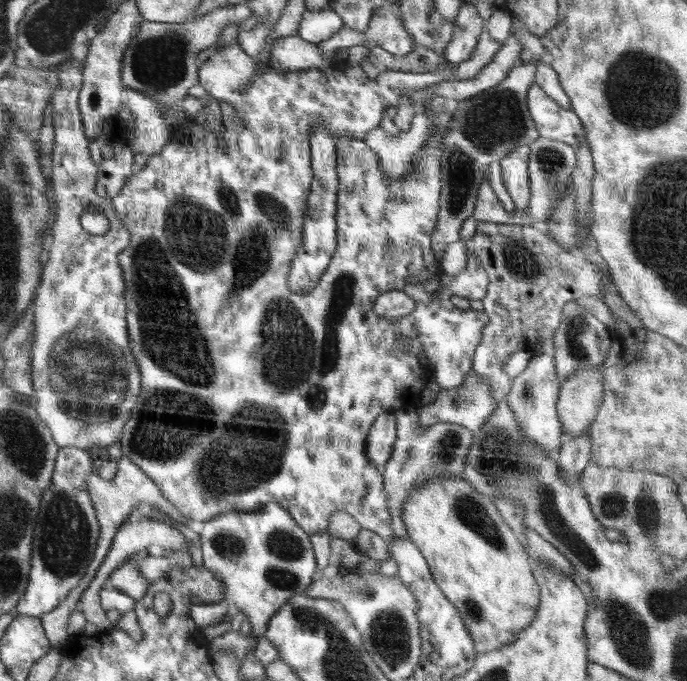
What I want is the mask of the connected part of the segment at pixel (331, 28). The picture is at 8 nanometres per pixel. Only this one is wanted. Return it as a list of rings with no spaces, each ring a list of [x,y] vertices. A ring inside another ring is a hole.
[[[305,8],[297,36],[308,43],[320,44],[345,24],[340,15],[332,9],[308,10]]]

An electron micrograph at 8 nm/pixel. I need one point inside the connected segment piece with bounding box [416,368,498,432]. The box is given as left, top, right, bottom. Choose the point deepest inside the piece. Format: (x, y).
(470, 406)

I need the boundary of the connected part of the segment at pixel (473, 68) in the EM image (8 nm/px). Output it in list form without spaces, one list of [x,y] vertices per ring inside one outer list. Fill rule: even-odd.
[[[482,32],[470,58],[464,60],[464,63],[454,65],[453,80],[461,81],[475,77],[494,58],[500,48],[500,43]]]

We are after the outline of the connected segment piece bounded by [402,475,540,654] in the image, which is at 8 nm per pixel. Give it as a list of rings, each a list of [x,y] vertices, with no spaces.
[[[460,475],[436,477],[426,481],[420,489],[416,487],[407,496],[402,523],[407,536],[423,554],[434,582],[458,609],[473,638],[474,652],[498,650],[515,641],[518,633],[529,627],[537,616],[536,608],[540,602],[539,586],[533,577],[529,553],[504,523],[489,496],[479,493]]]

